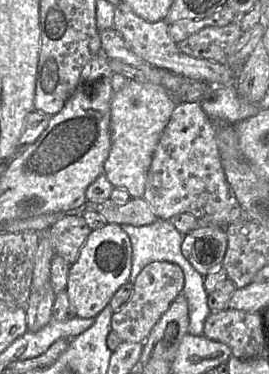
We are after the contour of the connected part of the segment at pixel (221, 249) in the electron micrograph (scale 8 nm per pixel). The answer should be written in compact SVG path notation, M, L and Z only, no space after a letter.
M216 225L197 227L184 235L181 252L202 276L222 266L227 249L225 228Z

